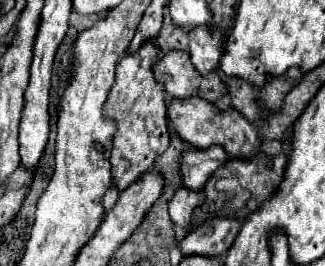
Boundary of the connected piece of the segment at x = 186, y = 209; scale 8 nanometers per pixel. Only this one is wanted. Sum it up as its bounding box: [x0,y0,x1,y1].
[168,186,204,230]

